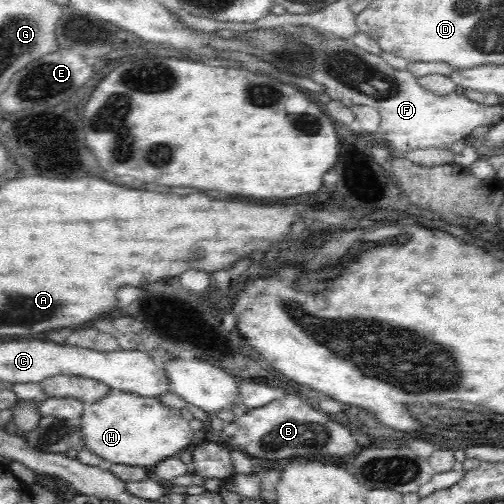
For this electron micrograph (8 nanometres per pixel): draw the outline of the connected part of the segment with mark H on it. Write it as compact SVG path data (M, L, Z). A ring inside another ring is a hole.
M114 389L102 400L92 405L84 405L80 420L83 448L106 462L137 466L147 470L153 469L166 459L179 456L194 444L196 438L196 434L189 427L189 422L182 418L178 409L164 407L156 397L144 397Z

